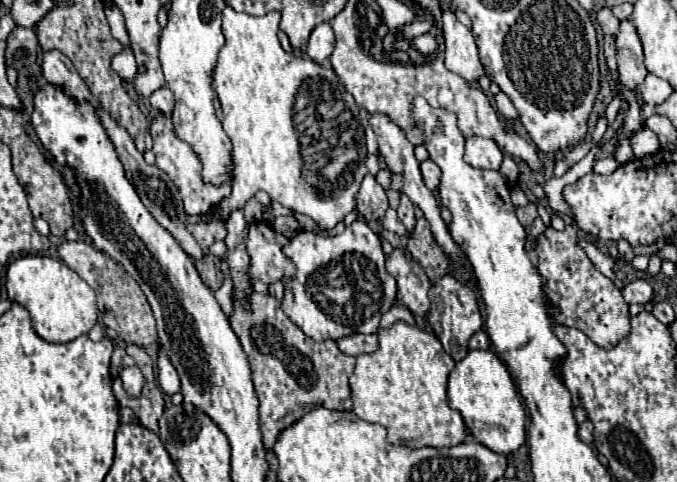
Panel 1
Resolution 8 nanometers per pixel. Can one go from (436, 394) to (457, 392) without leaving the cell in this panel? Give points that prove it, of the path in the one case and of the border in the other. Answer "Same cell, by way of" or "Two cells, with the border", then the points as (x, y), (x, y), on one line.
Two cells, with the border (455, 362), (455, 367), (448, 377), (447, 398), (449, 406), (453, 410), (460, 412), (468, 437)

